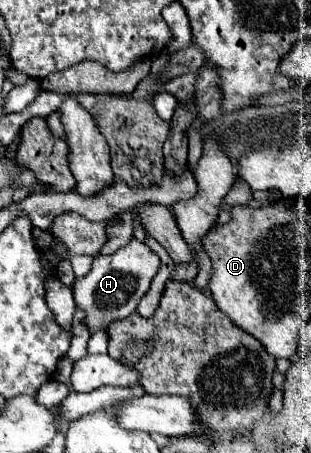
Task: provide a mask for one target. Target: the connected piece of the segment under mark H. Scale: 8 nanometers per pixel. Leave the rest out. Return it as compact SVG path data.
M132 239L126 247L118 249L108 257L98 255L92 263L90 273L76 279L72 285L76 309L84 311L86 315L84 323L88 331L90 333L104 331L110 327L110 323L132 315L138 307L138 301L146 295L150 281L158 269L160 269L160 259L138 239Z

